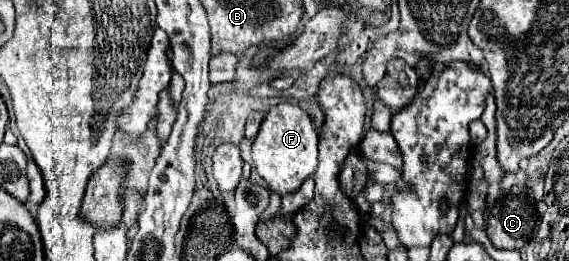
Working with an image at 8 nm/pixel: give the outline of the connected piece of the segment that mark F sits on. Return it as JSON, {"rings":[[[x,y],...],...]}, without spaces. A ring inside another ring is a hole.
{"rings":[[[277,104],[273,106],[253,142],[253,162],[257,166],[259,176],[269,184],[269,188],[277,194],[295,192],[317,168],[317,144],[319,136],[313,128],[309,114],[295,104]]]}

